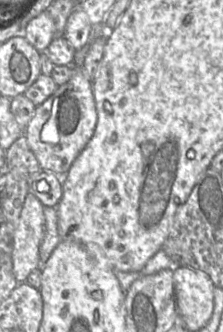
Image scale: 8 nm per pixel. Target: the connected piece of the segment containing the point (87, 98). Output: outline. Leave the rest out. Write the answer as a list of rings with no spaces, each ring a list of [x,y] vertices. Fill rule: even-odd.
[[[73,65],[70,80],[58,86],[44,103],[35,108],[35,115],[26,126],[24,135],[43,171],[68,173],[72,163],[92,138],[97,120],[92,82],[86,77],[83,66]]]

